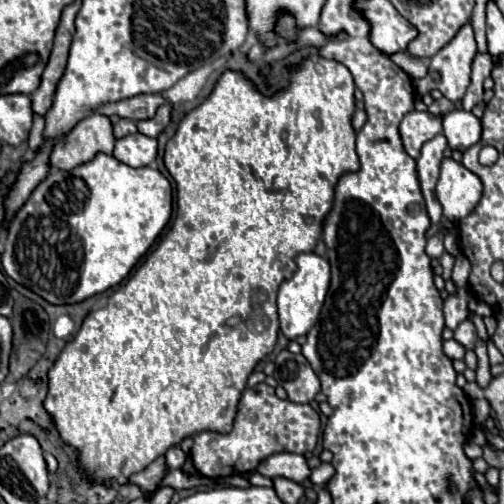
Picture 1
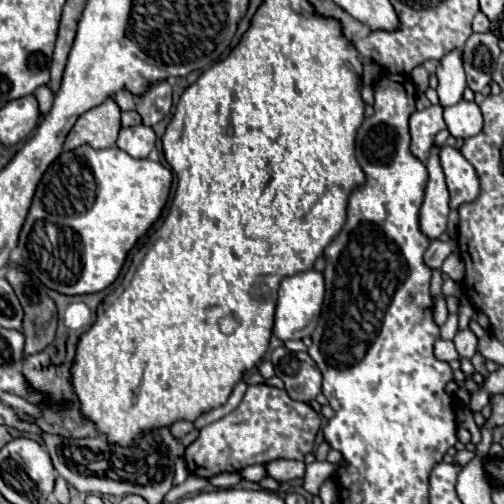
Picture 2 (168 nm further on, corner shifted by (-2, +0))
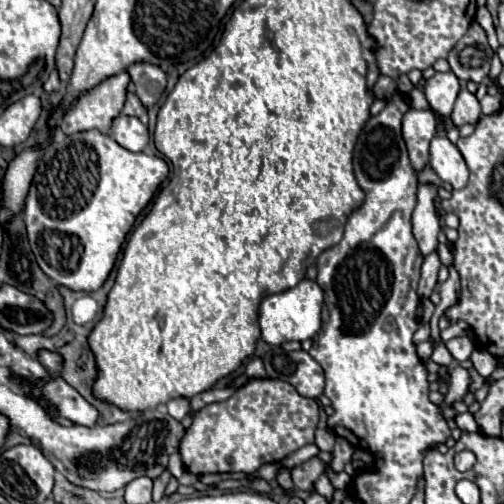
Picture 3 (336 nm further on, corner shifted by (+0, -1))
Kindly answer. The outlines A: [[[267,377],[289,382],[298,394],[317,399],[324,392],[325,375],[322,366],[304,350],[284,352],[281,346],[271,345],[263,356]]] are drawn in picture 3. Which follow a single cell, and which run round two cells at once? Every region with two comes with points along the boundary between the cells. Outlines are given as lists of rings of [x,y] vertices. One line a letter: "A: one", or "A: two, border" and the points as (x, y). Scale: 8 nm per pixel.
A: one

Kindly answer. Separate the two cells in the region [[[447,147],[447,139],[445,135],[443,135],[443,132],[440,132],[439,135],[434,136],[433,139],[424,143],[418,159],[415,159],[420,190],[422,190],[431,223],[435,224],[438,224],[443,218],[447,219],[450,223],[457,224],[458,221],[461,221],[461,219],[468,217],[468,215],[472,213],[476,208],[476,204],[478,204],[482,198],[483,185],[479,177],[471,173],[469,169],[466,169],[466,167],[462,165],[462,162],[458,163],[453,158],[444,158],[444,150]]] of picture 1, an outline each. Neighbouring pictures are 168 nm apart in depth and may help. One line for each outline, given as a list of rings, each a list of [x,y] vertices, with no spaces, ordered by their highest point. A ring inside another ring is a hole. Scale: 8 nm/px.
[[[443,132],[424,143],[416,160],[416,173],[420,182],[420,190],[426,202],[431,223],[438,224],[443,219],[443,209],[436,197],[435,187],[444,159],[444,150],[448,147]]]
[[[444,158],[435,190],[443,209],[443,218],[457,224],[476,208],[482,198],[483,185],[462,162]]]

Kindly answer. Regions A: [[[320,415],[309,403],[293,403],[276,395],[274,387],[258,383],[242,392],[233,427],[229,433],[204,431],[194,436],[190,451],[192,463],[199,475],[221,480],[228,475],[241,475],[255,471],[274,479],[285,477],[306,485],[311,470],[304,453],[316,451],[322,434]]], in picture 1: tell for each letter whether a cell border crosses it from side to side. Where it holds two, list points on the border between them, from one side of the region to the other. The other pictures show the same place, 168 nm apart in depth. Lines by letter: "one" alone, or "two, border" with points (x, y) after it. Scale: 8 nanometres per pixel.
A: two, border (303, 454), (289, 451), (276, 452), (267, 456), (256, 469)

